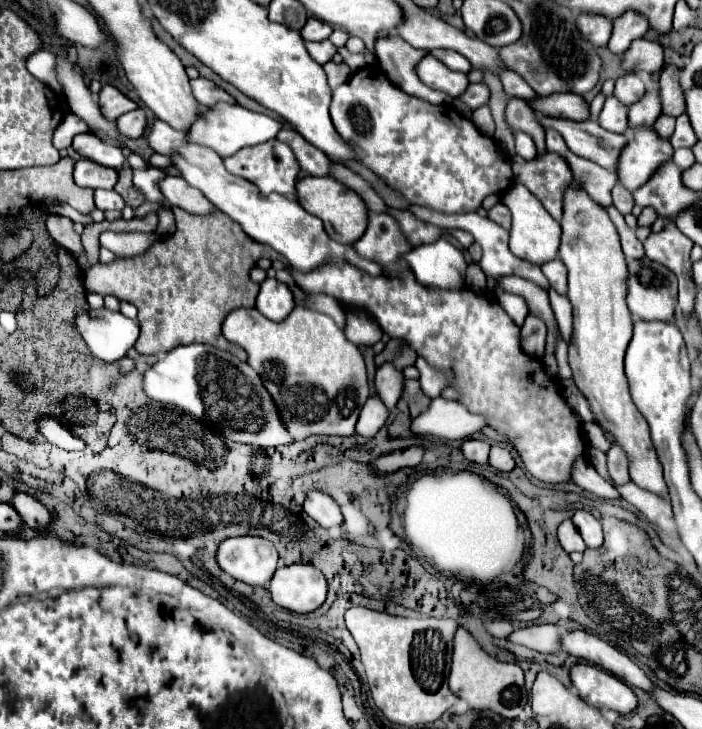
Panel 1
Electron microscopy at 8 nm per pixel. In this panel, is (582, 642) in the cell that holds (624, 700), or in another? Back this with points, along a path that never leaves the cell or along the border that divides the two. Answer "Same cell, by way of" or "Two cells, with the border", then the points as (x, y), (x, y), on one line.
Two cells, with the border (582, 660), (602, 667), (606, 672), (613, 674), (631, 687)

